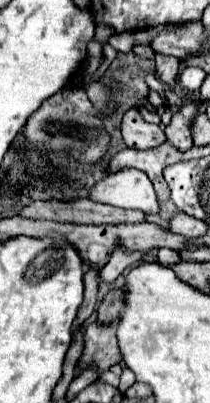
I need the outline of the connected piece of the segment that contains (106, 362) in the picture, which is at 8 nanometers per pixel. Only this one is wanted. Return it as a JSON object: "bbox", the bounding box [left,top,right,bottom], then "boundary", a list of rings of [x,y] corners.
{"bbox":[78,319,122,371],"boundary":[[[118,319],[108,325],[98,321],[88,325],[86,347],[78,361],[80,367],[86,369],[88,365],[96,363],[100,371],[108,371],[112,365],[122,361],[122,353],[118,349],[118,339],[116,339],[116,327],[118,327]]]}

